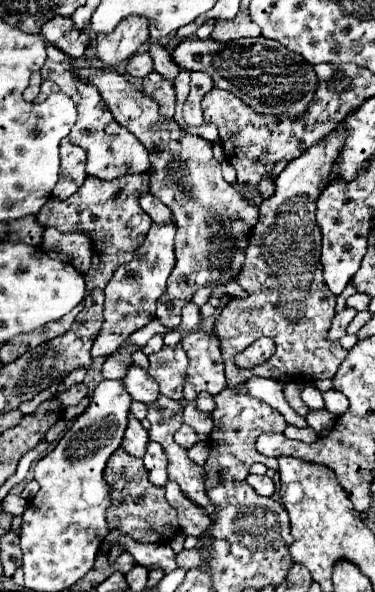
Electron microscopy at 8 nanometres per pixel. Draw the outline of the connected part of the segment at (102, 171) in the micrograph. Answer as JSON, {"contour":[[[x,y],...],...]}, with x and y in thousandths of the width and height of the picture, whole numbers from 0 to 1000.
{"contour":[[[133,74],[123,84],[128,84],[128,98],[123,98],[123,108],[112,111],[107,125],[112,125],[117,135],[149,139],[155,149],[176,162],[187,162],[197,169],[197,176],[208,179],[208,203],[203,203],[203,209],[197,209],[181,233],[187,233],[192,243],[229,253],[229,292],[256,297],[267,304],[309,304],[309,301],[336,297],[336,294],[389,291],[400,284],[389,250],[363,236],[363,230],[352,223],[341,223],[336,216],[309,209],[293,186],[277,179],[256,145],[245,145],[235,139],[219,139],[203,128],[203,111],[192,111],[192,98],[176,95],[160,81]]]}

